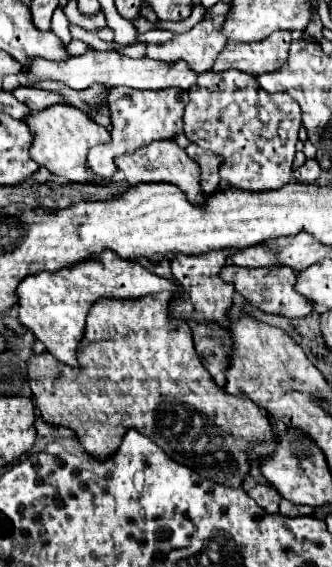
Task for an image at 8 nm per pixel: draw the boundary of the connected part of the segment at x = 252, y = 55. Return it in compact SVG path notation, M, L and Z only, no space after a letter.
M273 32L273 36L257 42L257 44L241 44L231 40L225 50L217 56L213 70L241 70L251 76L261 76L267 72L279 70L289 54L291 34L289 32Z

